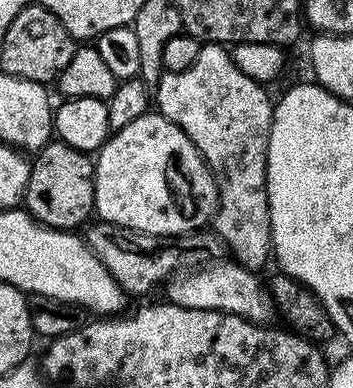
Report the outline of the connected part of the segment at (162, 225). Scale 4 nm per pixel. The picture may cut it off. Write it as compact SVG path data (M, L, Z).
M153 109L146 111L143 117L135 117L135 121L127 121L123 129L110 134L108 141L96 152L93 180L96 218L132 231L141 231L144 235L188 237L200 232L200 227L208 228L219 206L217 176L199 149L195 149L191 137L187 137L179 125Z

